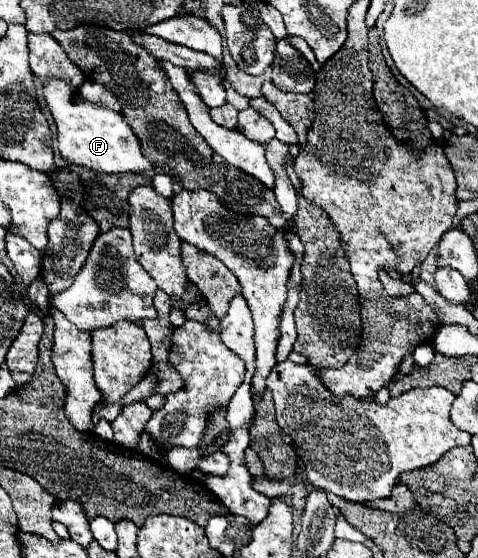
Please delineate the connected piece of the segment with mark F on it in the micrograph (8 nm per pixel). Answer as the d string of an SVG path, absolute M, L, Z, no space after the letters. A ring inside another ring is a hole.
M49 78L43 82L43 96L57 124L59 150L69 164L81 164L99 172L153 170L153 164L141 154L139 140L133 134L133 130L127 126L121 114L97 104L77 102L73 98L75 94L77 90L67 86L63 80Z

